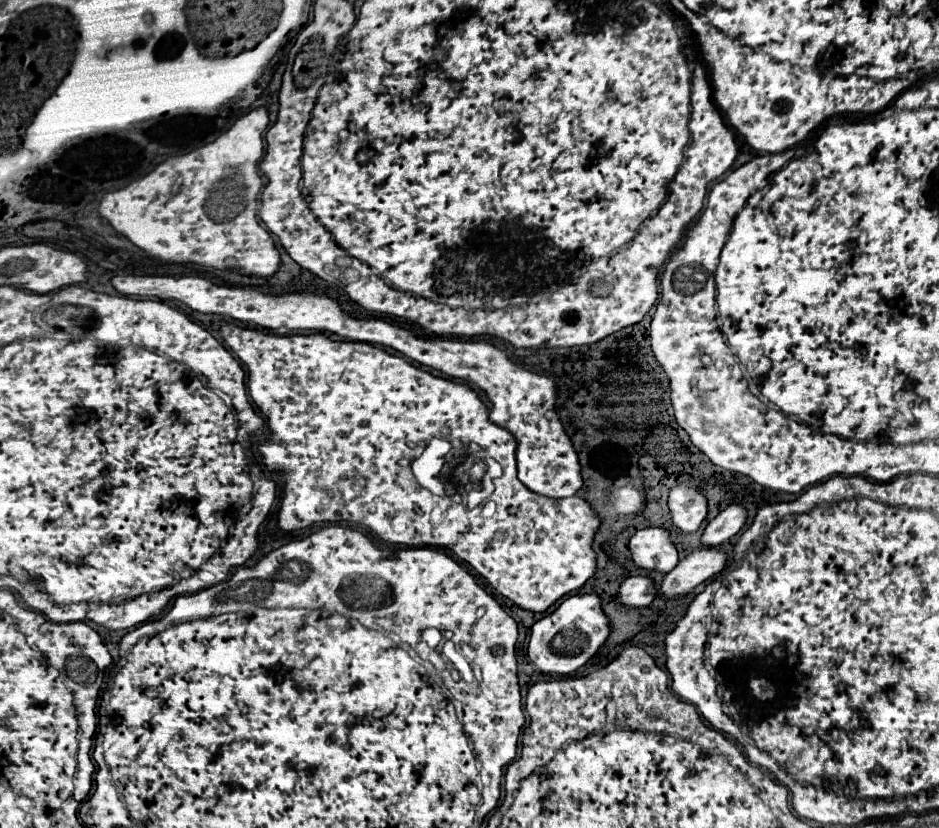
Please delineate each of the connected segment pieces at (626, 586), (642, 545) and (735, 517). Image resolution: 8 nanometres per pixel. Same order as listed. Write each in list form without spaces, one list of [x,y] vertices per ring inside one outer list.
[[[632,576],[620,584],[616,602],[620,606],[638,608],[638,606],[648,606],[656,594],[658,594],[658,588],[652,584],[652,580],[648,580],[646,576]]]
[[[664,528],[638,530],[628,544],[632,564],[646,572],[670,572],[678,564],[678,552]]]
[[[728,506],[714,520],[710,520],[702,532],[702,544],[716,548],[722,542],[730,540],[746,522],[746,510],[742,506]]]

